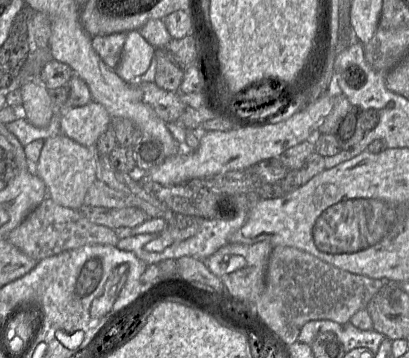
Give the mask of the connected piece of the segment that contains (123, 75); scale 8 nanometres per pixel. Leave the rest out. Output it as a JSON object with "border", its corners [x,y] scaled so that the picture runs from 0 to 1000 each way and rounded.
{"border":[[[337,84],[308,92],[293,170],[281,190],[286,209],[308,232],[333,237],[362,196],[381,137]]]}

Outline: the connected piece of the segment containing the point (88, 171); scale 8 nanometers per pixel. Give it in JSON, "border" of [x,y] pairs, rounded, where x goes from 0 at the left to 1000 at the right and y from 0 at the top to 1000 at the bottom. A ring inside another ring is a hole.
{"border":[[[156,374],[122,383],[105,394],[86,483],[103,500],[115,547],[137,570],[193,587],[220,520],[237,503],[232,447],[225,416],[208,411]]]}

